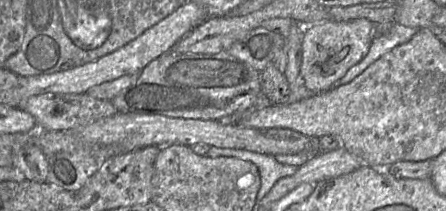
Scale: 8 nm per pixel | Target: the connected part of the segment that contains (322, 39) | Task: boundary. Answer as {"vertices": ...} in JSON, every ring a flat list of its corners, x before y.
{"vertices":[[358,18,349,21,329,20,304,26,301,75,306,88,313,94,331,89,336,81,368,54,375,37,374,25,366,18]]}

